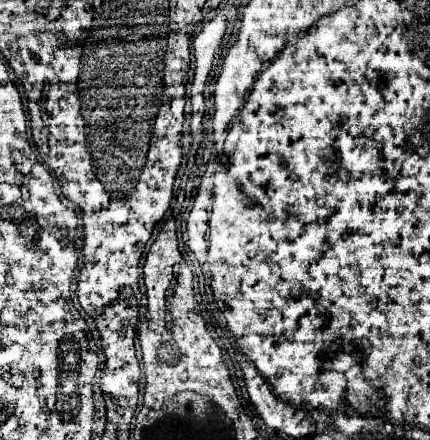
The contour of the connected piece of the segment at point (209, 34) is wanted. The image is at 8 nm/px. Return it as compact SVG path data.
M216 17L204 25L204 29L194 39L194 55L196 55L196 75L192 83L192 111L204 111L204 85L210 75L214 61L214 51L220 47L220 41L226 31L226 17Z

